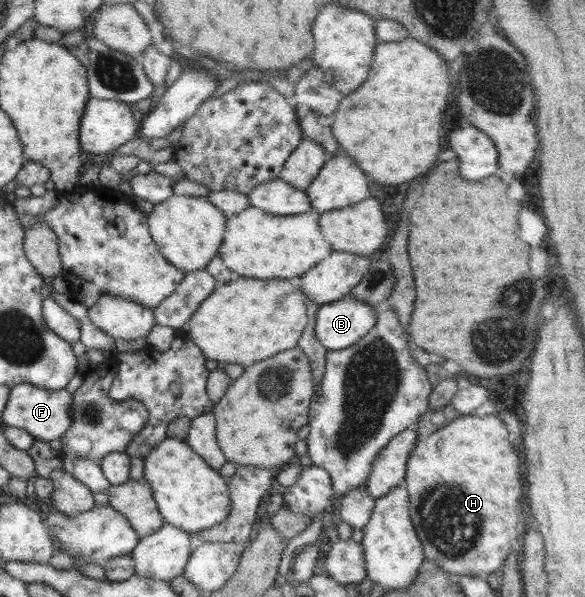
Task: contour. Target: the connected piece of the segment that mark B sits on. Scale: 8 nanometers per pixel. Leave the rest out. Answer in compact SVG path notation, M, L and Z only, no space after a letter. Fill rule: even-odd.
M351 295L323 304L317 311L315 335L327 350L345 349L375 327L376 308Z

